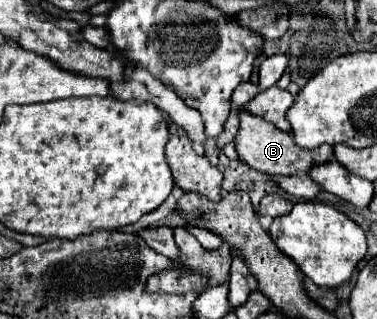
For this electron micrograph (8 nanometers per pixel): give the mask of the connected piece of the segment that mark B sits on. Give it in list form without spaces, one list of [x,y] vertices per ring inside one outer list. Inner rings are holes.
[[[239,109],[239,131],[235,135],[235,149],[239,157],[253,169],[267,173],[267,175],[299,175],[307,173],[313,163],[325,163],[333,159],[333,147],[323,145],[315,151],[307,151],[303,147],[297,147],[289,133],[275,129],[265,119],[259,119],[257,115],[251,115],[247,109]]]

